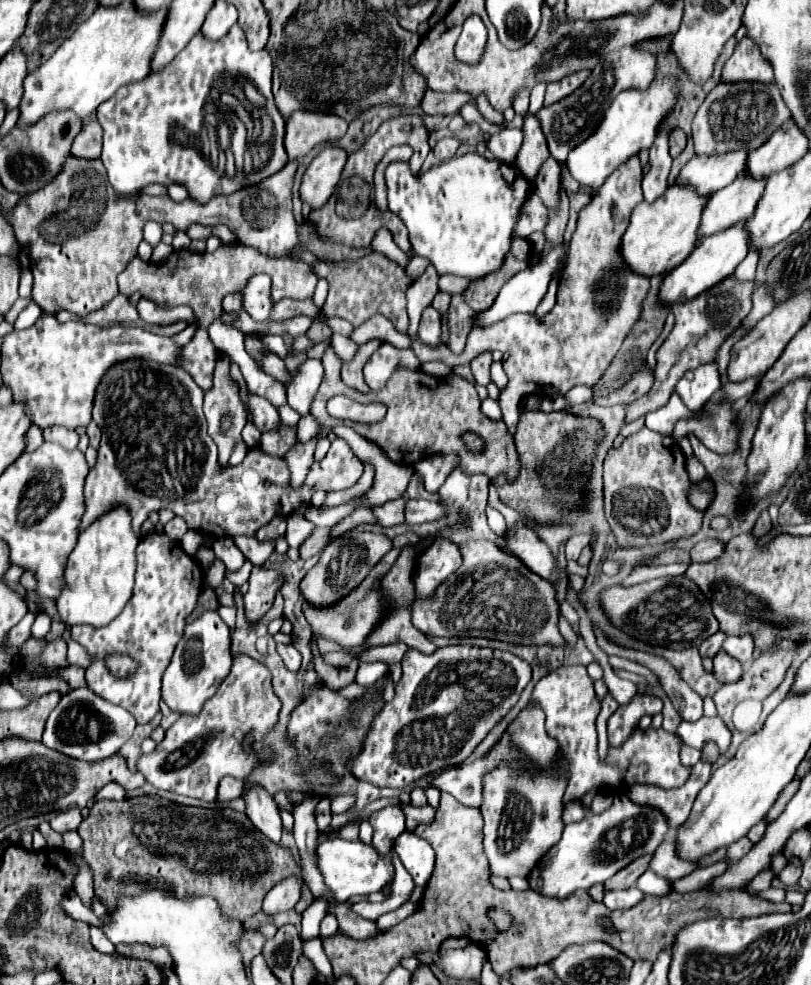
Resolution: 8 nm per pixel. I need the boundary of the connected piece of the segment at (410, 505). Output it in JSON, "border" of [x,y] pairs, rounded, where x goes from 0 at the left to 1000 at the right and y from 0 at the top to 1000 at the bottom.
{"border":[[[503,508],[498,516],[501,532],[523,532],[547,524],[550,516],[538,508]]]}

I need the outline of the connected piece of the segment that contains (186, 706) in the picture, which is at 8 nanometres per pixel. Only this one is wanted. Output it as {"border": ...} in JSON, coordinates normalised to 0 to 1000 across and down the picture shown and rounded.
{"border":[[[252,621],[229,636],[227,648],[219,652],[212,672],[200,688],[200,711],[219,725],[247,725],[249,717],[269,703],[269,696],[284,684],[284,640],[269,621]]]}

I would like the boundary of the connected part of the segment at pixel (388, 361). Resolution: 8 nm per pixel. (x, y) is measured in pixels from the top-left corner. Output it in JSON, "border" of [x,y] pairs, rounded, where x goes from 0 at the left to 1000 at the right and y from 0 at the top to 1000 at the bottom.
{"border":[[[471,349],[449,370],[449,384],[456,396],[471,396],[481,382],[493,376],[515,376],[518,365],[508,353],[488,353],[483,349]]]}

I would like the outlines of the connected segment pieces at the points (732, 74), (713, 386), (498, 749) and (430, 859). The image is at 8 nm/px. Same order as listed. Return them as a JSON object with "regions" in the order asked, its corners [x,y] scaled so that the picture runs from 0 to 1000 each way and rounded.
{"regions":[[[[915,39],[900,61],[893,65],[888,83],[954,83],[949,63],[945,63],[935,47],[925,39]]],[[[873,368],[843,380],[843,384],[834,390],[834,400],[841,404],[846,414],[863,416],[868,408],[888,394],[888,380],[883,368]]],[[[621,747],[597,770],[545,784],[535,790],[533,798],[557,806],[572,818],[589,820],[594,814],[594,788],[619,772],[629,774],[634,770],[639,770],[639,761],[626,753],[626,747]]],[[[498,843],[488,851],[486,861],[488,861],[496,877],[501,879],[501,883],[510,891],[510,897],[525,899],[525,895],[530,893],[533,883],[535,883],[535,863],[533,863],[533,859],[525,853],[515,851],[510,845]]]]}

